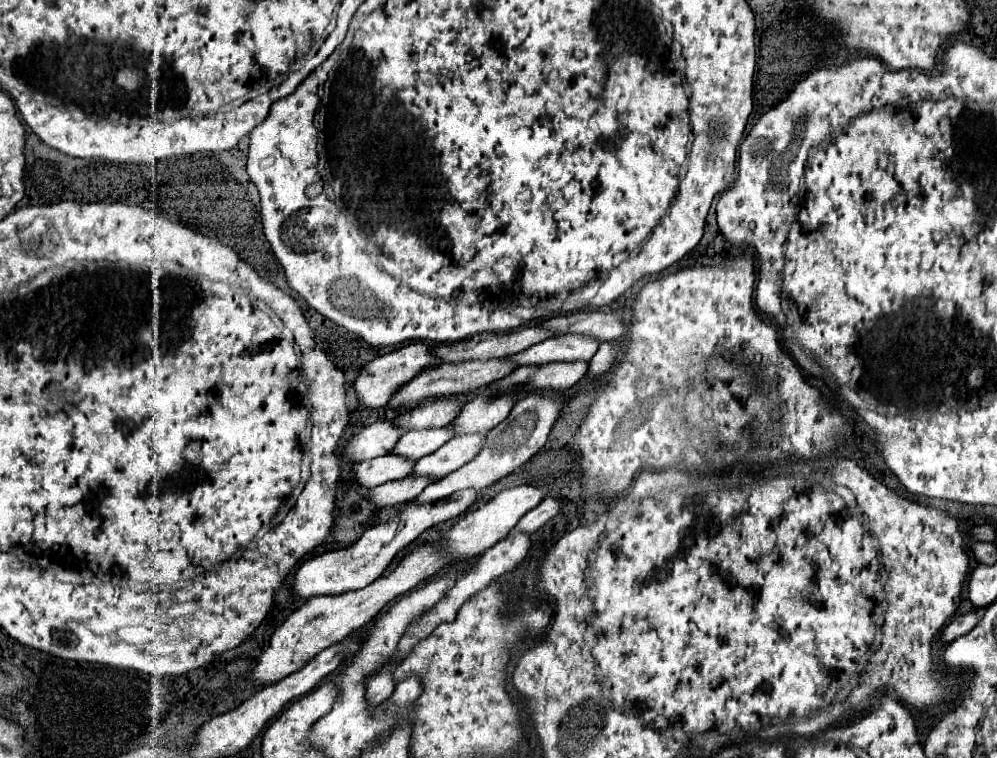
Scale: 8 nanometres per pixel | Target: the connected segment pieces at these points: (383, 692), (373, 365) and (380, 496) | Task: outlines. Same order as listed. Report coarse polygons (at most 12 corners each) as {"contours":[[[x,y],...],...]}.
{"contours":[[[390,667],[366,681],[366,699],[378,705],[394,691]],[[422,343],[360,367],[352,387],[366,407],[384,407],[396,387],[434,363]],[[404,477],[366,493],[376,507],[412,501],[432,479]]]}

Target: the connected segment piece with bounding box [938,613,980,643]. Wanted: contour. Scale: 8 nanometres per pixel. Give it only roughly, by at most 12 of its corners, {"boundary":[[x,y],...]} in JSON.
{"boundary":[[980,613],[954,617],[940,633],[942,643],[968,633]]}

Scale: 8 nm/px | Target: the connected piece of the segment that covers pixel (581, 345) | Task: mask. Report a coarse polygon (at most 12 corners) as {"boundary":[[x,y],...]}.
{"boundary":[[548,337],[508,355],[518,367],[590,361],[600,343]]}

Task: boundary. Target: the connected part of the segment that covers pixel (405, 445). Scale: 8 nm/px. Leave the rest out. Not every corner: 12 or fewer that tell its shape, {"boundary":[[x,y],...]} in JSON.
{"boundary":[[452,427],[408,431],[392,455],[418,461],[450,441]]}

